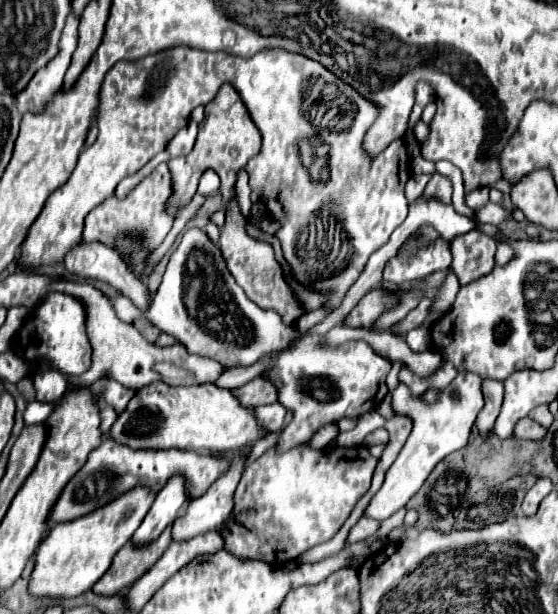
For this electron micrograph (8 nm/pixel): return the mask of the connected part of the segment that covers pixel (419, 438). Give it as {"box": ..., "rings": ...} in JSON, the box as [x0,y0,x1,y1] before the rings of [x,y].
{"box":[365,373,483,521],"rings":[[[459,373],[455,381],[451,381],[439,395],[435,403],[427,403],[423,397],[413,397],[409,387],[405,383],[399,383],[389,395],[391,395],[391,409],[395,415],[405,415],[413,421],[413,431],[407,437],[399,457],[389,467],[383,487],[377,491],[377,495],[371,499],[365,515],[373,517],[377,521],[385,521],[399,509],[407,505],[407,501],[417,493],[417,489],[423,485],[427,475],[433,471],[433,467],[445,459],[449,453],[459,451],[467,445],[471,427],[477,419],[477,413],[483,407],[483,393],[481,393],[483,379],[477,373]]]}

